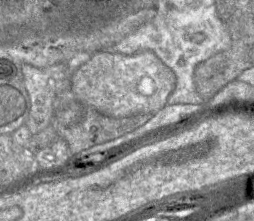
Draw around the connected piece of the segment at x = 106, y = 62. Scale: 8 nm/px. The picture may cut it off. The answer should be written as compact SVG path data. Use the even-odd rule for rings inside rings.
M99 51L80 64L71 77L71 91L79 101L115 118L156 113L167 104L175 85L174 72L151 51L134 55Z

